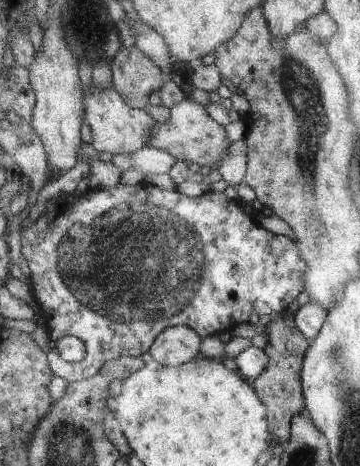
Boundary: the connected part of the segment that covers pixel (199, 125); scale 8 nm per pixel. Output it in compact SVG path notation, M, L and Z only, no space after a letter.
M186 98L171 112L171 118L166 123L156 124L154 133L148 142L149 146L169 151L178 160L198 163L205 171L217 174L232 143L227 138L227 130L209 114L205 105L197 103L193 98Z

